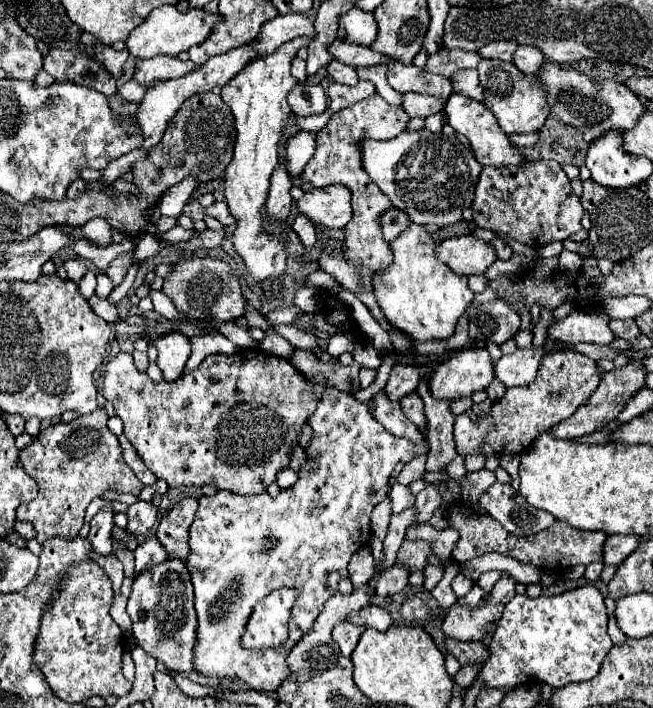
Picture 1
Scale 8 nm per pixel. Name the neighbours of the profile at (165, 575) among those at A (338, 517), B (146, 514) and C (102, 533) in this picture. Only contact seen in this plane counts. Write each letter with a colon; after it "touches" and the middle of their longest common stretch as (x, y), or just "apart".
A: touches (195, 611)
B: apart
C: apart

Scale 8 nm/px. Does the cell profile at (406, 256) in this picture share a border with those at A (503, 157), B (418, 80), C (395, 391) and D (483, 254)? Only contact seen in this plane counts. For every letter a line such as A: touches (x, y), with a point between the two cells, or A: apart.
A: apart
B: apart
C: apart
D: touches (447, 264)

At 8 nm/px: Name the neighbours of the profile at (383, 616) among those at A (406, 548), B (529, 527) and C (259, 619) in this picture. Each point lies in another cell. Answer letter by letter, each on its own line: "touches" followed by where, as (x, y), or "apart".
A: apart
B: apart
C: apart

